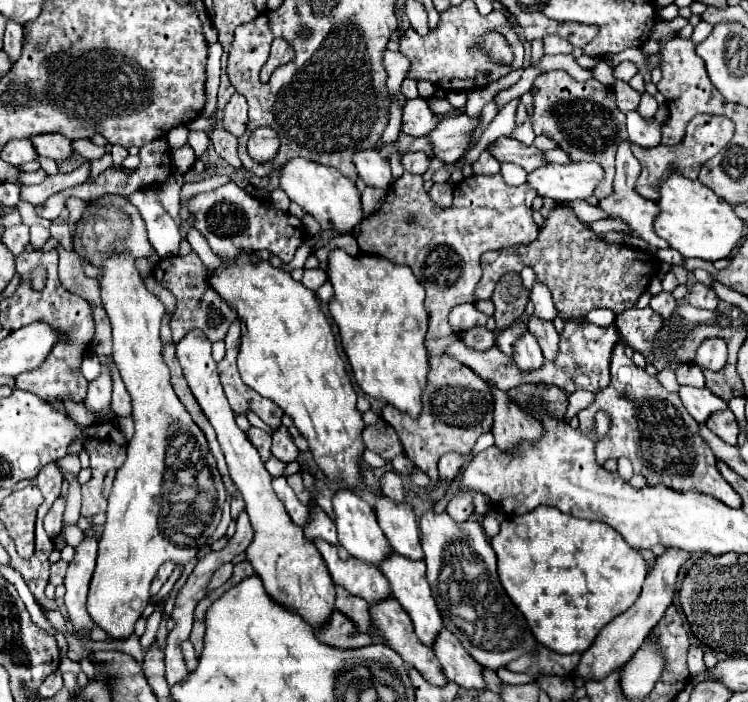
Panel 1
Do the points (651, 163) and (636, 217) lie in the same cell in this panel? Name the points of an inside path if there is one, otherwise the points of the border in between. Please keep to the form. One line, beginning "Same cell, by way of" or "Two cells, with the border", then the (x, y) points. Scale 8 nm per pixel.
Two cells, with the border (637, 191), (638, 194), (642, 195), (644, 198), (657, 202)

